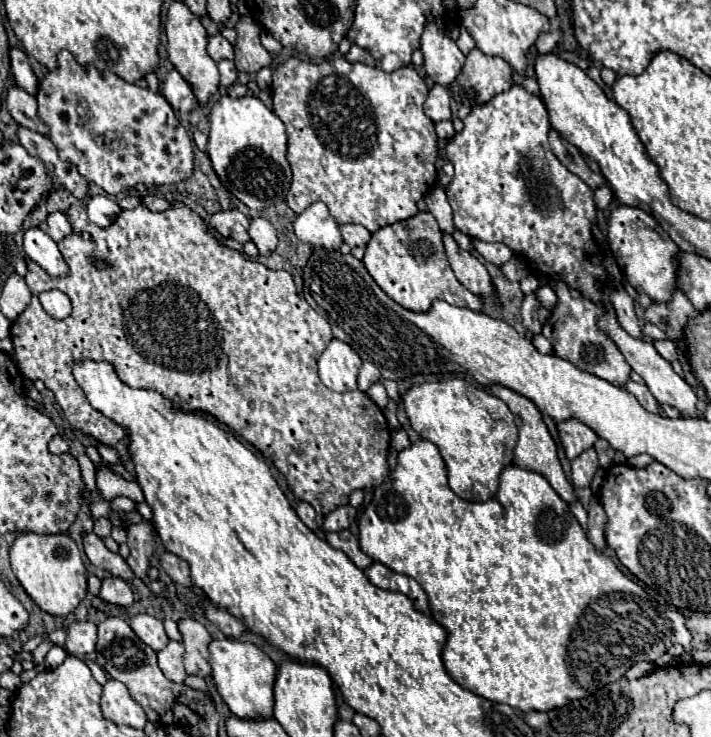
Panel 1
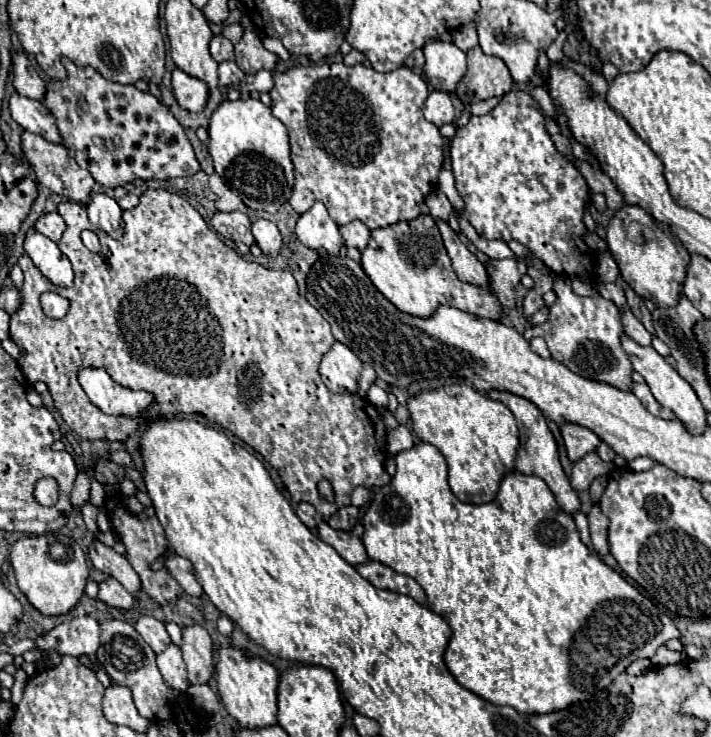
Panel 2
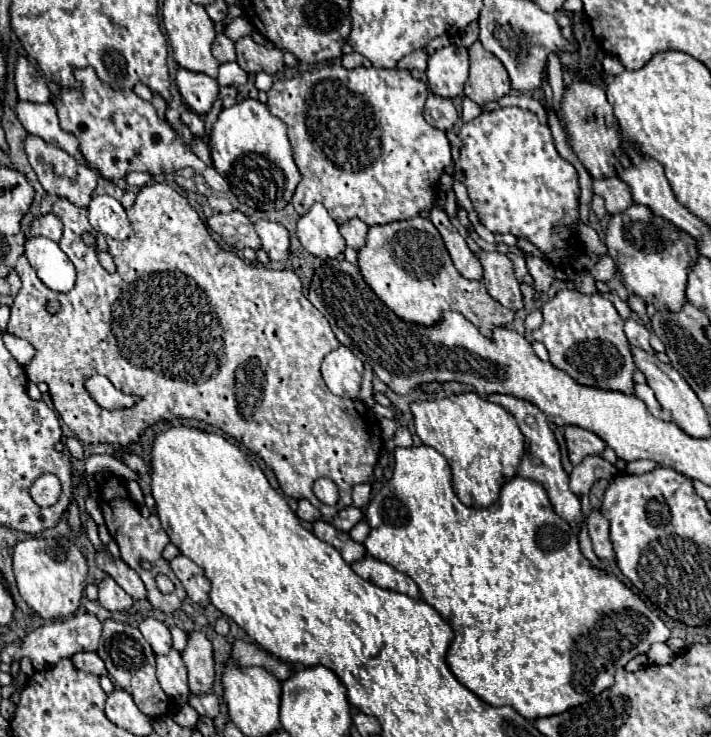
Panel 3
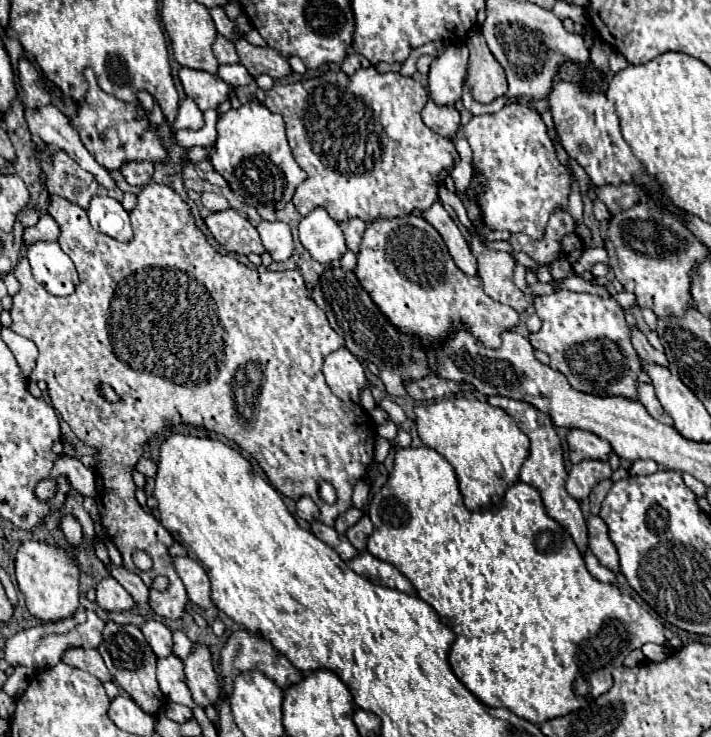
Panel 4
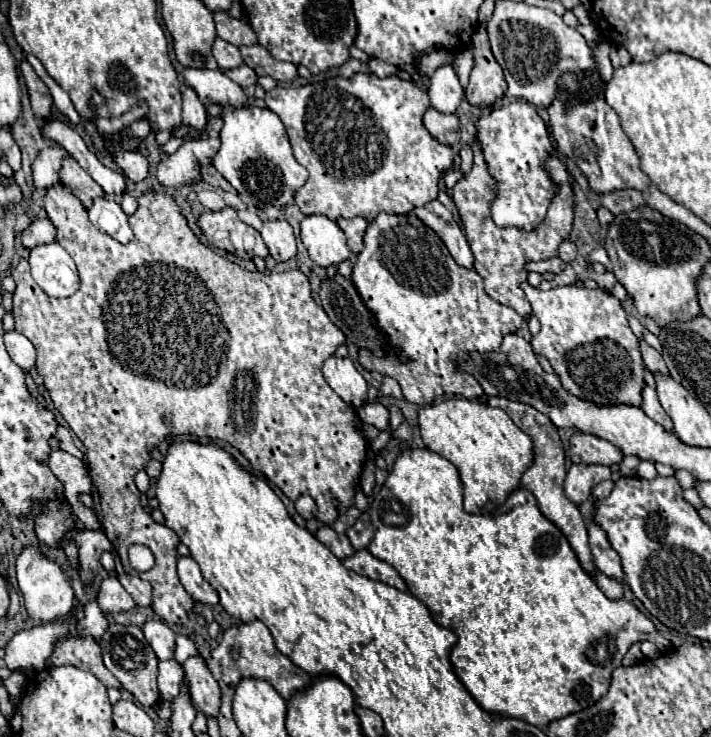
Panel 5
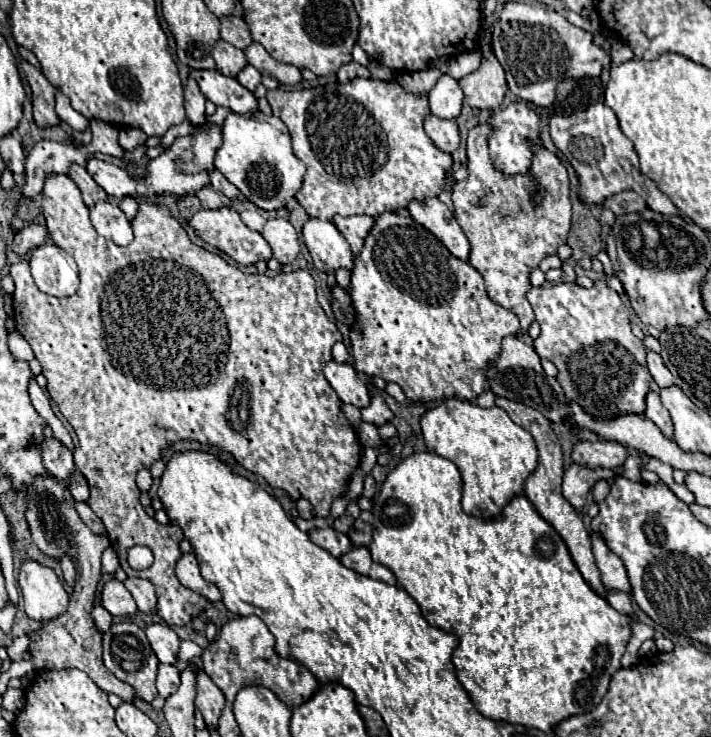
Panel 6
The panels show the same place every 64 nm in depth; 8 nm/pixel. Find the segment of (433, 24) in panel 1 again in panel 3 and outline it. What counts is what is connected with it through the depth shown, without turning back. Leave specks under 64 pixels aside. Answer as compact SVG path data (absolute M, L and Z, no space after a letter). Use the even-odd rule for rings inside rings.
M450 44L428 54L428 86L444 98L460 96L464 80L468 80L468 52L462 46Z

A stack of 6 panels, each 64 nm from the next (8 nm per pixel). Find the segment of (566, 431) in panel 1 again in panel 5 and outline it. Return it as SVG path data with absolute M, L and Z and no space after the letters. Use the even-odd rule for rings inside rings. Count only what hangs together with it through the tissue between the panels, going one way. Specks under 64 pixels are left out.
M576 432L570 438L570 460L574 464L584 462L584 464L612 466L614 462L620 462L622 458L624 456L616 446L612 446L608 440L598 438L594 434Z

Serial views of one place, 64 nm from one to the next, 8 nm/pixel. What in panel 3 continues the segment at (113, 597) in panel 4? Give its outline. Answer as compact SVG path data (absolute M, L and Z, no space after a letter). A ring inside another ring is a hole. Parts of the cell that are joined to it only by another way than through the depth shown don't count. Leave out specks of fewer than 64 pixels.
M106 576L100 584L98 584L100 592L98 592L98 602L108 608L108 610L128 610L132 606L132 598L110 578Z

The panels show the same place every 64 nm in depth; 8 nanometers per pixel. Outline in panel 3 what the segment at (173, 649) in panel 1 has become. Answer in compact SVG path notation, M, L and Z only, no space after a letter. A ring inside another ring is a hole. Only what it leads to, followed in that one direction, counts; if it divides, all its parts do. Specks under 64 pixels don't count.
M170 648L168 654L156 656L156 670L164 692L168 692L168 696L172 696L178 702L186 702L190 688L186 680L186 666L180 652Z

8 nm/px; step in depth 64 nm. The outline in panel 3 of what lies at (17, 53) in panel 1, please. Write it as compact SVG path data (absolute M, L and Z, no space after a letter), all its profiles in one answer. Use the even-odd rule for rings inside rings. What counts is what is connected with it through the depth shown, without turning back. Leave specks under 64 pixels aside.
M18 56L16 70L14 70L14 82L16 82L20 100L50 102L50 90L48 90L46 78L28 62L26 56Z

